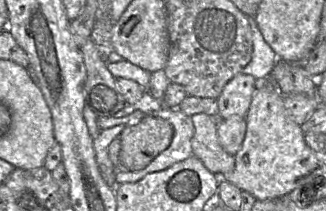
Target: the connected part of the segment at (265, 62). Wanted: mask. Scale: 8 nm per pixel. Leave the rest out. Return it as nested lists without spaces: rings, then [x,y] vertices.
[[[248,16],[252,33],[252,57],[250,62],[243,68],[242,73],[252,75],[258,82],[271,82],[270,74],[276,63],[277,56],[273,49],[263,38],[255,17]]]

